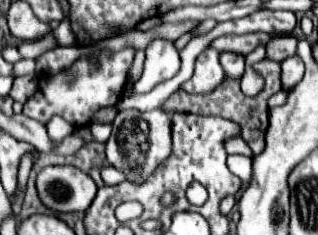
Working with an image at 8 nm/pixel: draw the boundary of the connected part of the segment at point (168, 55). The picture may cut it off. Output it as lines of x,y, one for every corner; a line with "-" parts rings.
155,39
149,43
145,53
147,53
145,71
133,87
135,93
145,93
145,91
153,89
159,81
175,77
179,73
179,67
181,67
179,51
175,49
175,45
171,41

